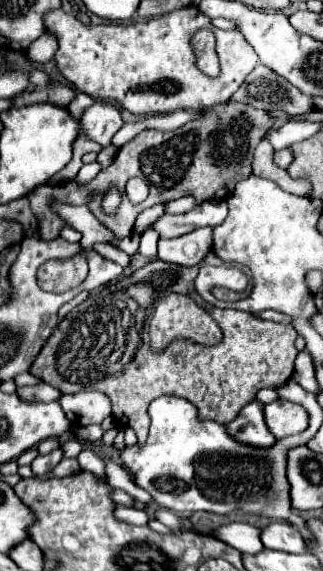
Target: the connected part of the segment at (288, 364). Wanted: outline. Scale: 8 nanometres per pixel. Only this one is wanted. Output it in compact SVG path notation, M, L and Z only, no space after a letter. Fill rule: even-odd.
M179 265L141 267L131 277L125 277L113 285L103 285L101 289L95 289L89 295L89 299L85 299L65 319L61 319L57 331L53 333L53 337L49 337L49 341L45 343L37 361L33 363L31 373L35 377L43 379L45 383L57 387L61 393L79 393L79 391L87 391L87 389L105 393L113 403L113 419L119 421L119 425L123 425L123 427L131 427L137 433L139 445L145 443L147 431L149 431L147 407L159 395L185 397L197 405L201 419L213 419L221 425L229 423L233 419L233 415L237 415L245 405L255 400L259 389L263 389L263 387L273 389L273 387L287 383L287 379L291 377L291 371L294 371L294 361L298 354L295 347L298 334L287 323L264 320L257 315L236 309L218 311L213 309L215 317L221 313L221 319L218 319L217 325L211 319L211 315L205 311L207 310L205 301L201 301L195 293L193 281L197 277L197 271L199 271L199 265L193 265L193 267L179 267ZM173 291L183 293L183 295L173 295ZM191 297L197 299L197 303L204 309L201 309ZM153 309L155 309L155 315L151 319L151 327L147 333L145 323L149 321ZM245 333L253 333L253 339L241 337Z

